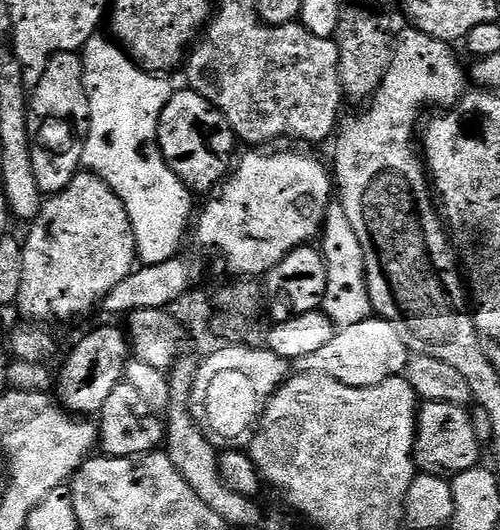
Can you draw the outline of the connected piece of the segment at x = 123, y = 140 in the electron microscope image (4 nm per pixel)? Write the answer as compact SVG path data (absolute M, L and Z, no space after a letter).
M92 36L79 53L89 99L89 131L81 162L123 202L135 234L137 260L142 265L162 264L182 251L181 239L187 236L194 215L189 187L165 164L157 145L159 118L171 87L168 79L140 71L123 48L103 36Z

